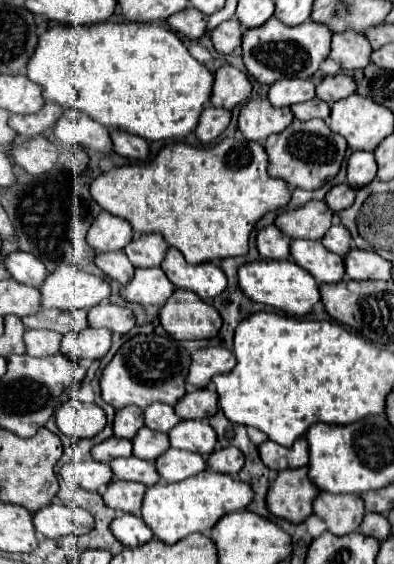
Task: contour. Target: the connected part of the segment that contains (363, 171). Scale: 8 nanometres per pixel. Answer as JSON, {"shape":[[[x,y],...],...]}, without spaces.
{"shape":[[[353,152],[347,160],[347,182],[353,190],[363,188],[367,182],[371,182],[377,174],[377,162],[373,154],[367,152]]]}

